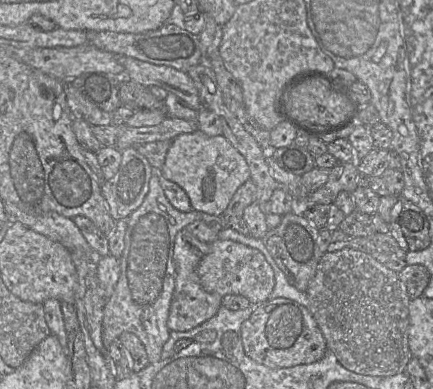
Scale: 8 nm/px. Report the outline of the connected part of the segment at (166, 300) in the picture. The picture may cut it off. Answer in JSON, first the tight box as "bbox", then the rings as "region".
{"bbox":[102,173,201,363],"region":[[[155,173],[152,174],[149,192],[143,203],[128,217],[125,248],[120,258],[120,276],[113,293],[109,296],[104,307],[102,339],[106,347],[116,341],[122,333],[131,332],[143,343],[150,363],[157,363],[162,360],[162,349],[170,335],[167,320],[175,289],[173,253],[176,235],[190,223],[201,220],[201,213],[194,209],[190,212],[181,212],[174,208],[163,191],[159,176]]]}

